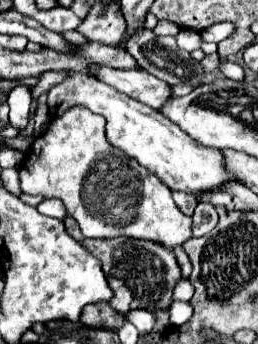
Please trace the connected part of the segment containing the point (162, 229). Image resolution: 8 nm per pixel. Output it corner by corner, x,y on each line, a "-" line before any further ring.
83,106
69,108
63,116
49,122
47,132
37,136
25,162
19,166
21,190
25,194
41,194
45,198
59,198
67,212
77,220
87,238
139,238
153,240
173,250
191,238
191,218
185,216
171,198
171,190
153,172
139,166
131,156
123,156
119,148
111,148
105,136
105,120

